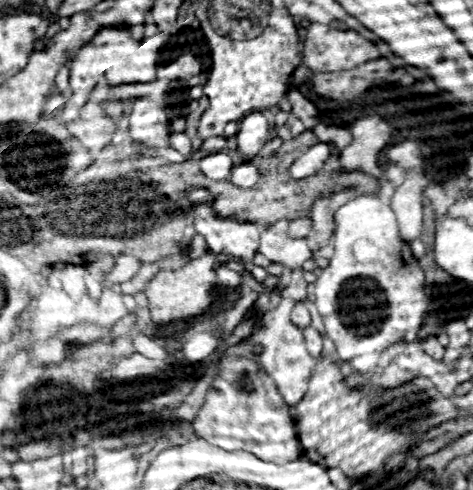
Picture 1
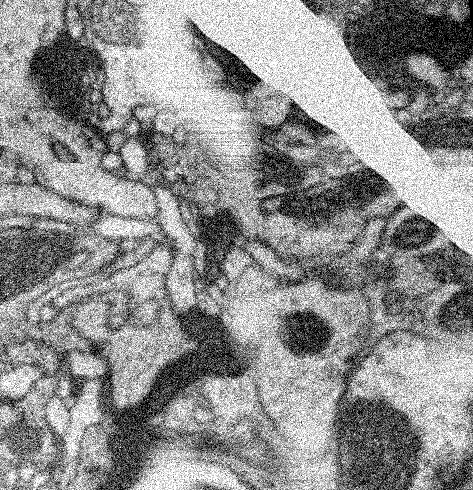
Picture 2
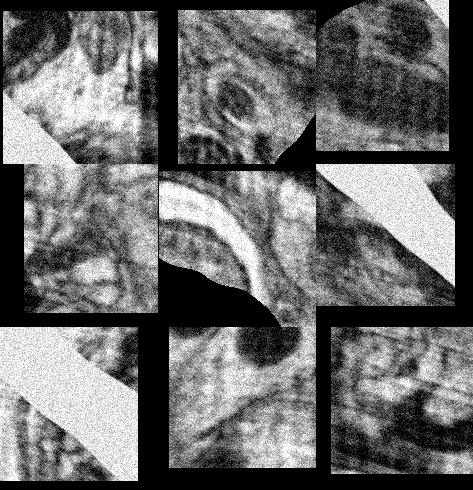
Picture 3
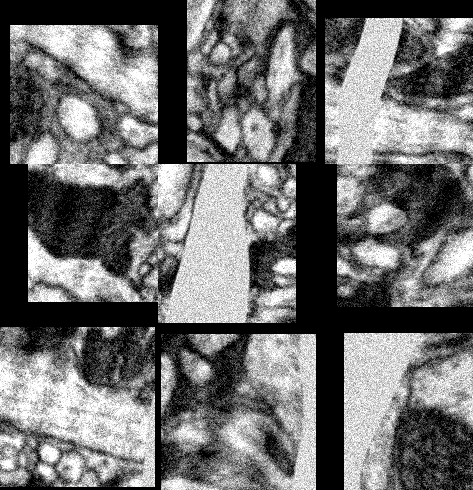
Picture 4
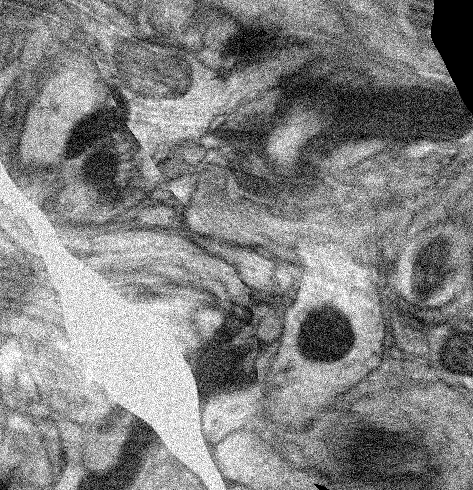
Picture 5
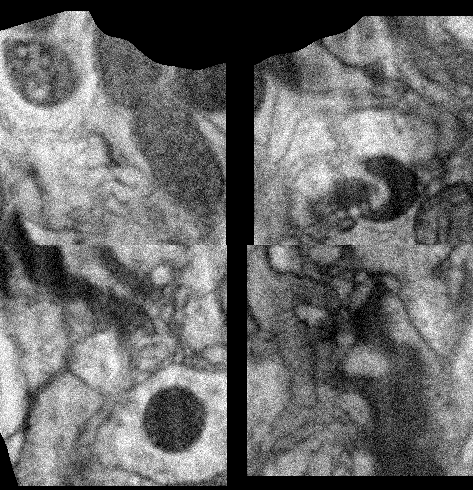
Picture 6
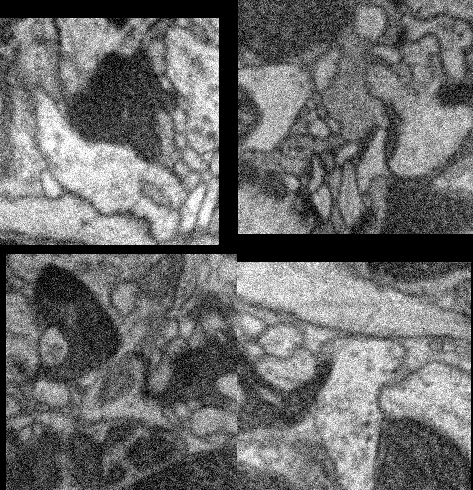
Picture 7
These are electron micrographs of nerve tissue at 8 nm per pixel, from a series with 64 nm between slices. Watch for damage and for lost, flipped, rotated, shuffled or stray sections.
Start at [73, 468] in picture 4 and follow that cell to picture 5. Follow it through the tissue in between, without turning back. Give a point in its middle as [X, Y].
[284, 278]

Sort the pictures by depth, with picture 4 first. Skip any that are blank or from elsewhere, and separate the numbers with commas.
4, 7, 2, 3, 5, 6, 1

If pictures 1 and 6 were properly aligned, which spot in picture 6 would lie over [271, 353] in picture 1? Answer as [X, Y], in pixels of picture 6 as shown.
[104, 339]

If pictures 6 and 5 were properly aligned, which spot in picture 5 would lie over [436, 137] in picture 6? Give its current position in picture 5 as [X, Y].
[76, 71]

